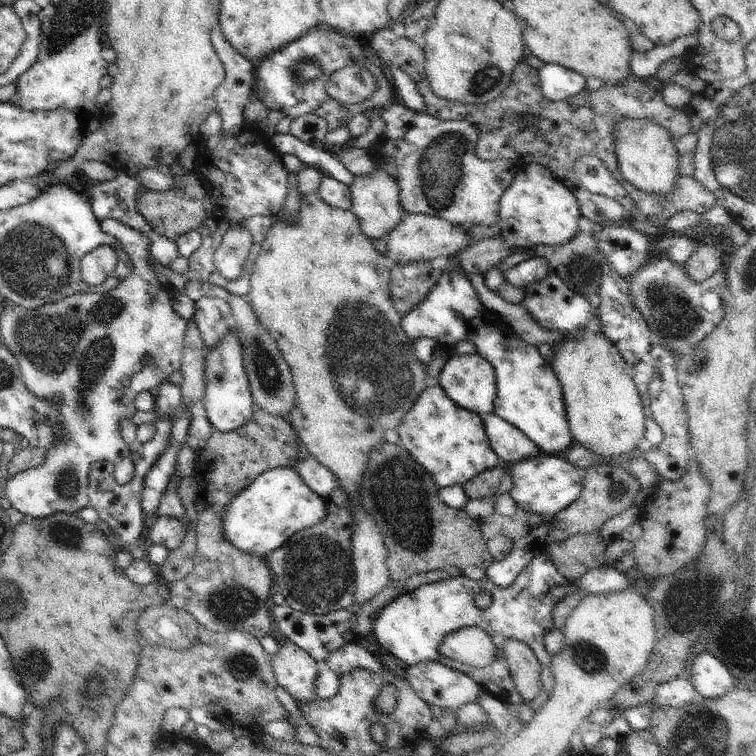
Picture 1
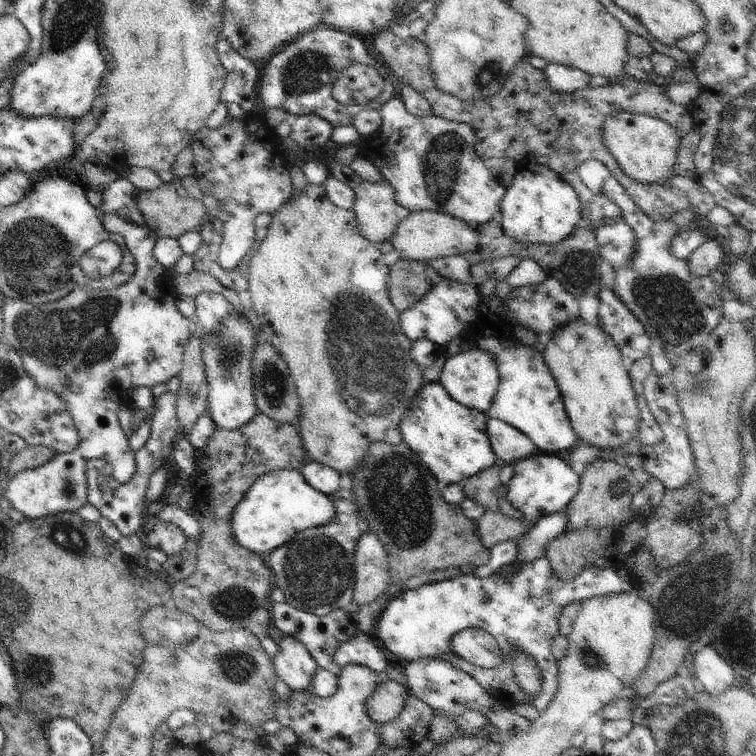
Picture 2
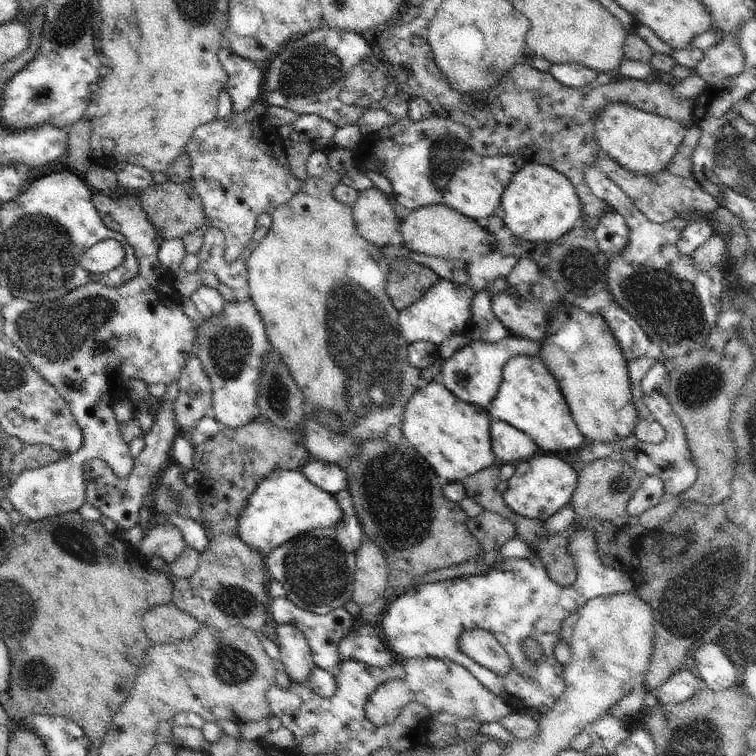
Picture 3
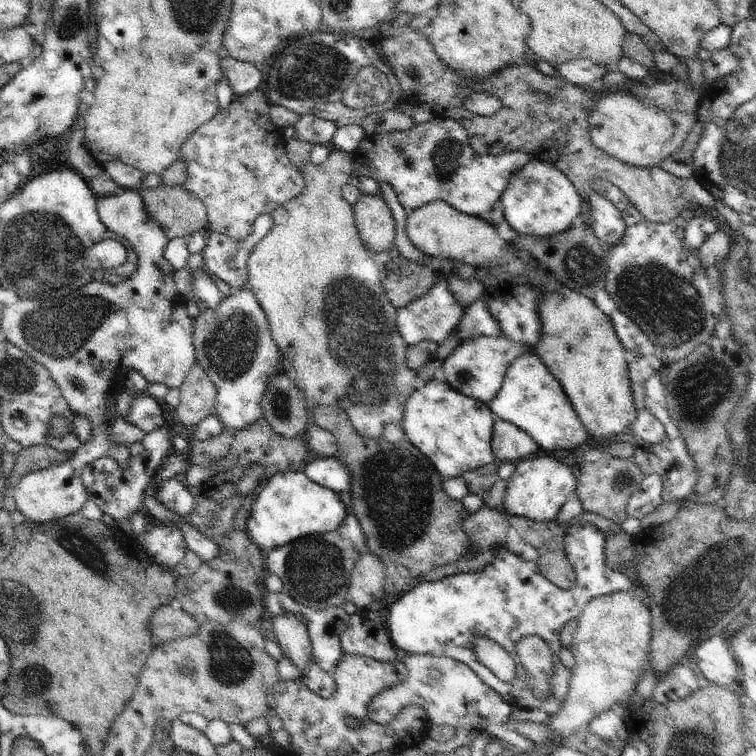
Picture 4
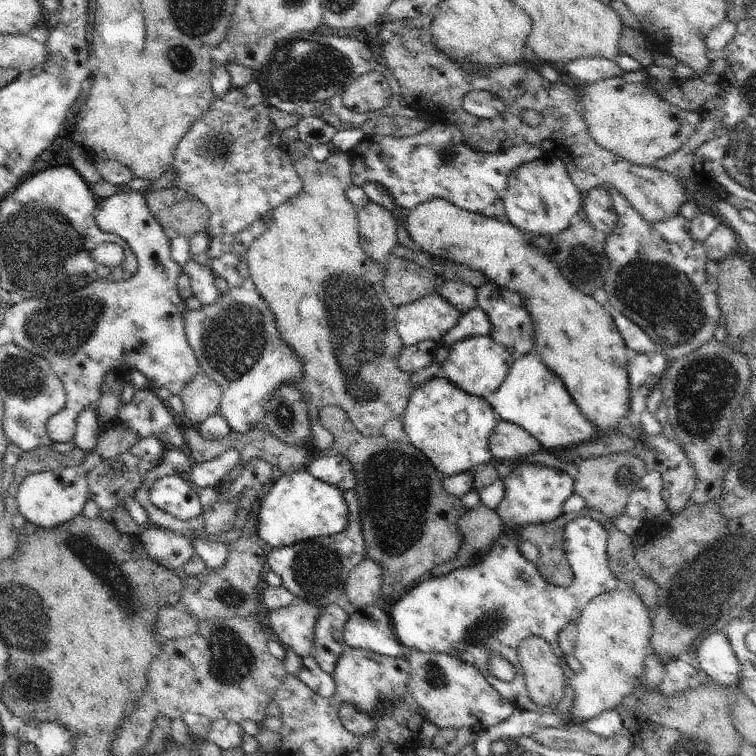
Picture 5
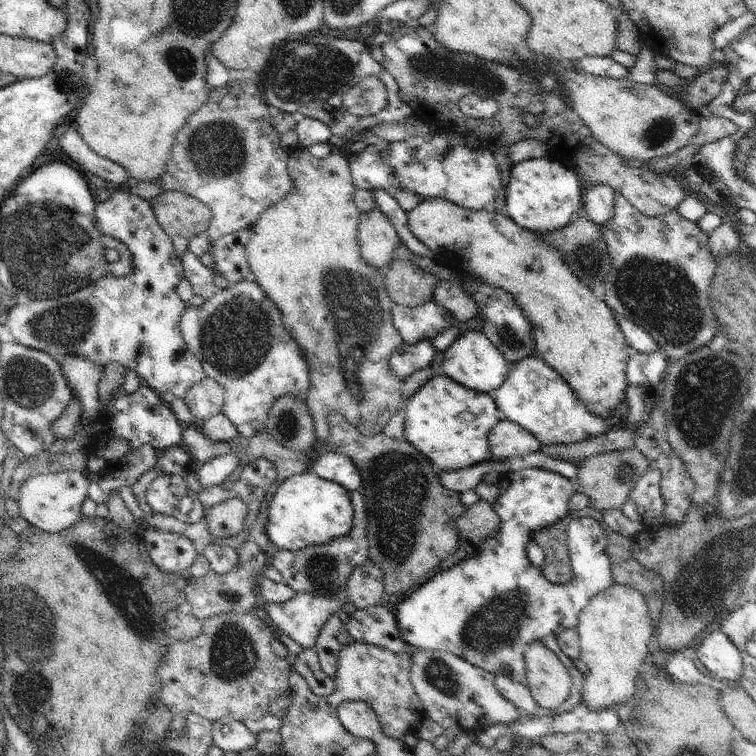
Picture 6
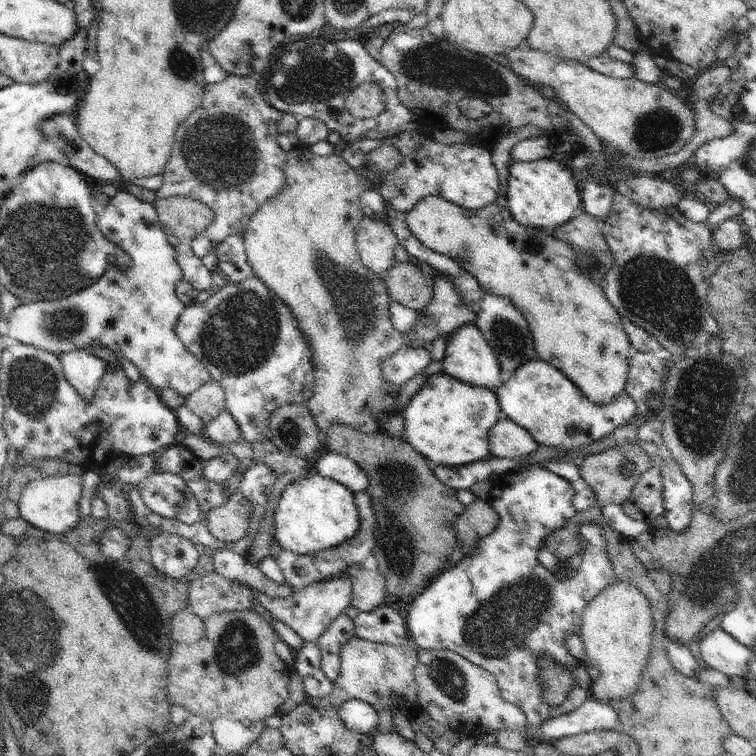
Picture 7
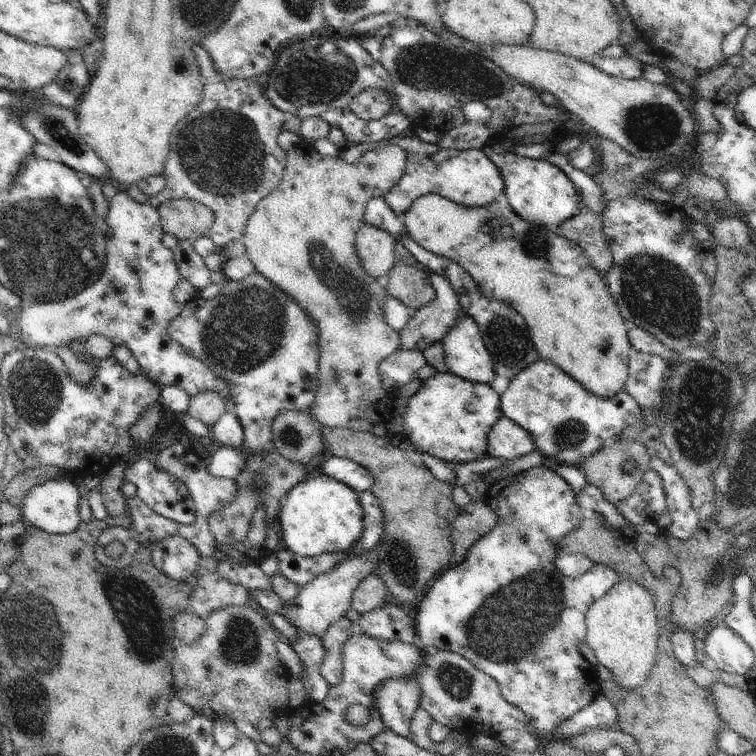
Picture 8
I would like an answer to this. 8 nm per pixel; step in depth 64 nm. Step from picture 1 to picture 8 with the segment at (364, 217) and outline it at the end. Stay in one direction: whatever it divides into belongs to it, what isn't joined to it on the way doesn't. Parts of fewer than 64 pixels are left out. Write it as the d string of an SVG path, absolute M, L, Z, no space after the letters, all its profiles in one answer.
M363 224L356 235L357 253L362 268L375 279L388 274L397 262L394 257L396 242L386 231Z

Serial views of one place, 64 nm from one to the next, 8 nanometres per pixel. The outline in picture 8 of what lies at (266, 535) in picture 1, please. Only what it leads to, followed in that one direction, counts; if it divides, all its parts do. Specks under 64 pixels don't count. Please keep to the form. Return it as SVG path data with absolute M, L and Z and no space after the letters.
M322 473L310 480L300 480L285 494L276 521L280 539L286 542L292 552L305 557L317 557L351 550L364 530L364 509L359 492Z

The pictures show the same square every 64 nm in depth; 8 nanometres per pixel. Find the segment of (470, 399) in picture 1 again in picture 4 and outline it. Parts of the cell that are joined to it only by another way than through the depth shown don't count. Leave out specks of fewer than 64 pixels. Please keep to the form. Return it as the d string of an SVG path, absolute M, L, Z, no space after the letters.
M481 336L468 342L456 343L452 354L443 362L439 377L458 392L489 404L498 394L507 368L520 356L528 351L533 352L524 343L517 343L504 337L490 338Z

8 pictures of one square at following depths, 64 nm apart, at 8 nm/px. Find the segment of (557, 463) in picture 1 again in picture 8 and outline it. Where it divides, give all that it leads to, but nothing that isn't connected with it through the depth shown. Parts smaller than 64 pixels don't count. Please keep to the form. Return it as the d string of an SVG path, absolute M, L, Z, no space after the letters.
M550 464L535 466L520 474L503 478L493 485L489 485L484 501L496 513L496 516L499 518L498 522L492 531L472 546L460 564L451 569L444 570L429 586L424 600L416 608L417 616L414 620L416 621L417 636L420 642L422 642L422 646L426 648L426 651L450 651L467 658L476 668L479 668L482 672L488 674L490 678L496 680L499 684L502 698L511 705L520 708L526 715L529 724L532 724L536 730L540 730L545 734L552 733L564 721L572 718L600 694L601 682L592 671L594 664L590 664L584 658L580 645L584 644L587 639L587 626L585 623L587 610L620 580L620 576L613 568L606 566L604 563L598 563L596 560L594 560L595 565L590 571L579 577L565 577L556 569L554 560L559 555L556 550L557 544L565 535L575 531L582 524L585 511L578 504L570 484L556 470L552 469Z

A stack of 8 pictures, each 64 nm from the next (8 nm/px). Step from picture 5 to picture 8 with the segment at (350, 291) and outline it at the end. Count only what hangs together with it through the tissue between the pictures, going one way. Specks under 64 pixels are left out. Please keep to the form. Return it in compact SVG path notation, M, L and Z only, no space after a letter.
M300 141L287 152L282 182L256 205L241 238L256 271L294 296L318 322L319 383L310 413L324 426L368 433L378 423L388 424L395 418L390 409L393 394L380 386L379 364L401 348L401 338L384 320L387 289L362 268L356 235L364 224L368 201L390 193L401 182L406 165L407 154L398 145L366 151L358 162L349 163L340 156L321 155L312 143Z

